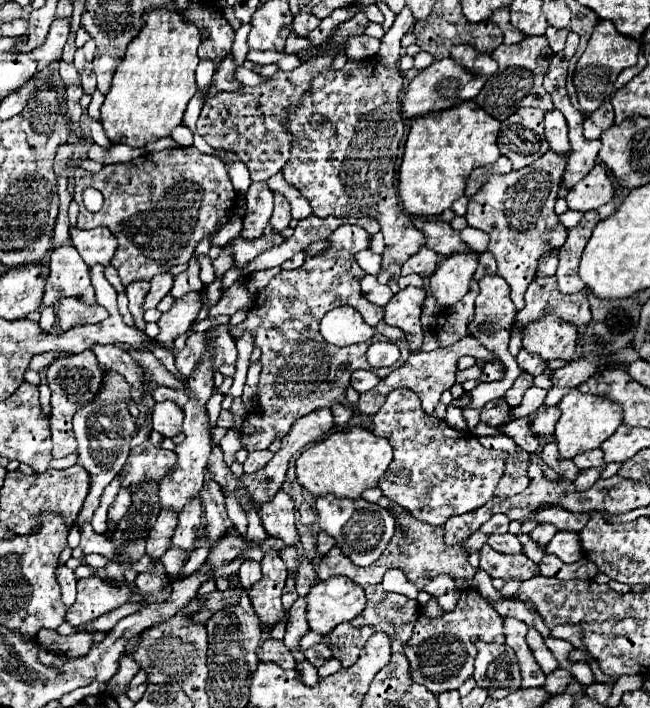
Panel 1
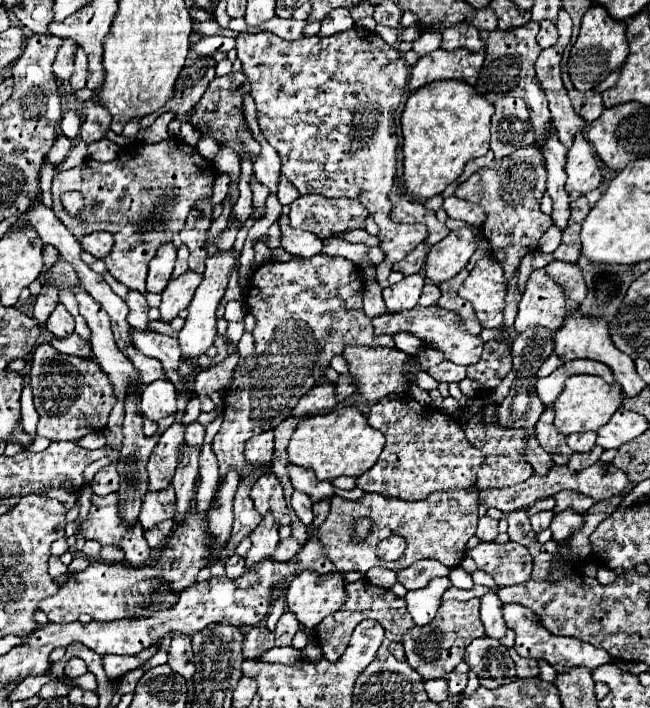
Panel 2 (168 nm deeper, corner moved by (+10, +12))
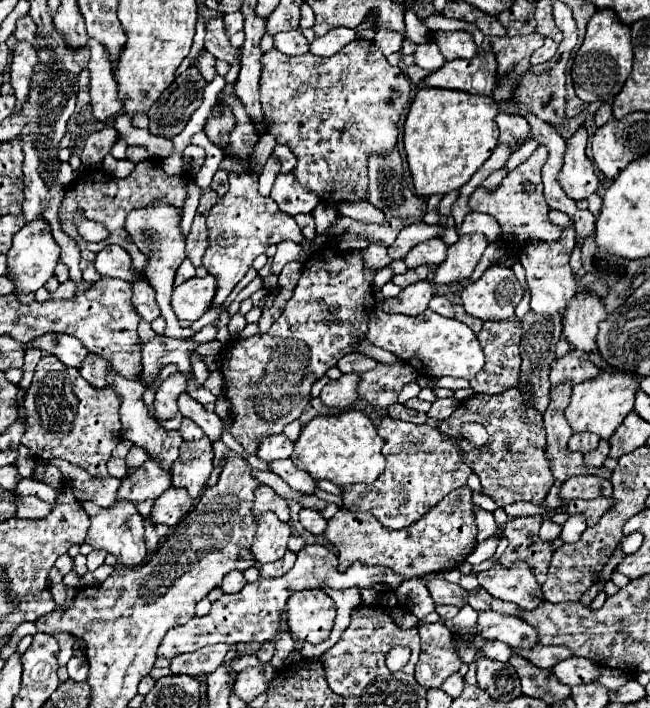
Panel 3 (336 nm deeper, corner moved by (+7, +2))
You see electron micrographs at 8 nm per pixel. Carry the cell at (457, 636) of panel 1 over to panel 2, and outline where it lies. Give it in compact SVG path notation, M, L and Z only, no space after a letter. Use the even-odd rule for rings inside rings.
M472 598L468 602L460 602L460 600L442 602L436 618L430 624L414 626L402 636L402 646L404 646L404 652L406 652L406 660L422 676L422 680L448 676L462 662L466 646L474 638L486 636L484 624L482 624L480 614L478 614L478 608L480 608L480 598Z

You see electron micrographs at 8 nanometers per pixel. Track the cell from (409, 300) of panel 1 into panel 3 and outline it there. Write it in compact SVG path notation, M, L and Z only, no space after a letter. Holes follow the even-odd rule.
M415 282L399 292L399 296L389 298L383 302L385 312L399 312L405 316L417 316L425 312L429 300L433 298L433 288L431 284L425 282Z

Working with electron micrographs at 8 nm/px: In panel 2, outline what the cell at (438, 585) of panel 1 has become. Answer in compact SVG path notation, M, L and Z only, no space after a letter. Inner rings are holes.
M418 560L416 564L398 572L398 582L404 584L408 590L416 590L416 588L428 586L432 578L442 578L448 574L450 574L450 568L446 568L436 560Z

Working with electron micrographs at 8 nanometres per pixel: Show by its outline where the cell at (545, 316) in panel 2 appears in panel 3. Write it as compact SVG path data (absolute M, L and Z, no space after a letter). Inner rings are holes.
M565 228L557 242L535 242L529 244L519 262L527 272L527 288L531 290L531 310L537 314L557 314L565 310L569 298L577 292L577 280L569 266L569 258L575 246L575 228Z

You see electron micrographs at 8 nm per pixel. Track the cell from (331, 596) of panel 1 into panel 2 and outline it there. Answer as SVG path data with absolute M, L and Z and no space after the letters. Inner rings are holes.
M300 572L292 578L286 590L286 604L306 630L314 630L320 620L340 610L346 602L344 574L332 572L320 576L318 572Z

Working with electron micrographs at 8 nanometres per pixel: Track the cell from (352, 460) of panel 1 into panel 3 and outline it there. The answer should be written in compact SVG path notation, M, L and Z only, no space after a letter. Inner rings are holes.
M345 410L339 414L315 416L303 426L291 460L295 466L315 480L329 480L337 486L349 486L357 482L371 484L385 470L385 456L381 454L383 440L377 434L371 418L361 410Z

